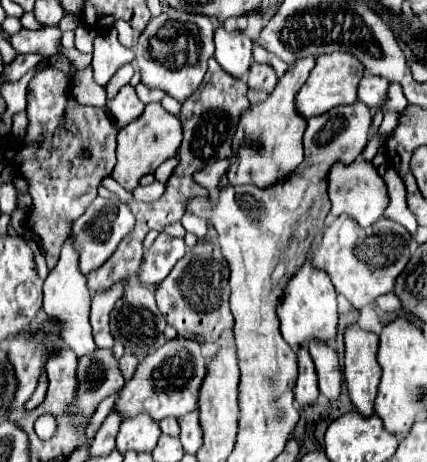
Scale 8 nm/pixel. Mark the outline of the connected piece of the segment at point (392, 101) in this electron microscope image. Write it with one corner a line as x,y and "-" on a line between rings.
391,83
383,111
403,111
405,105
407,105
407,99
405,99
401,87
397,83

